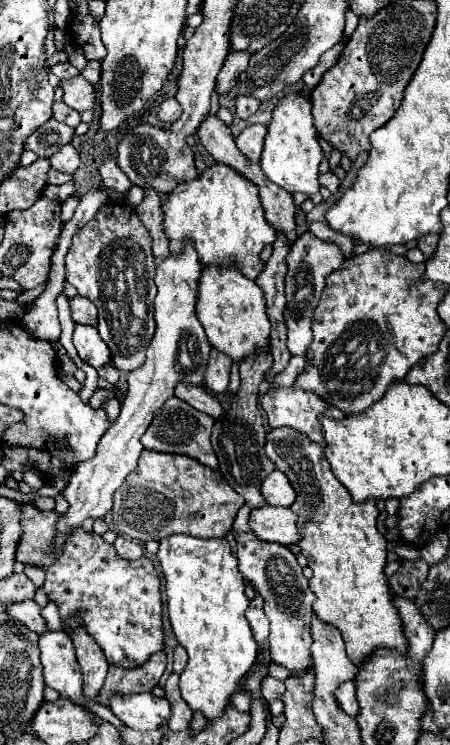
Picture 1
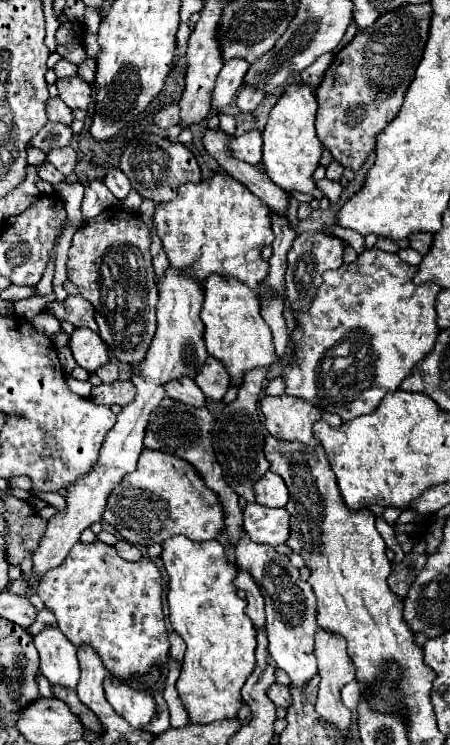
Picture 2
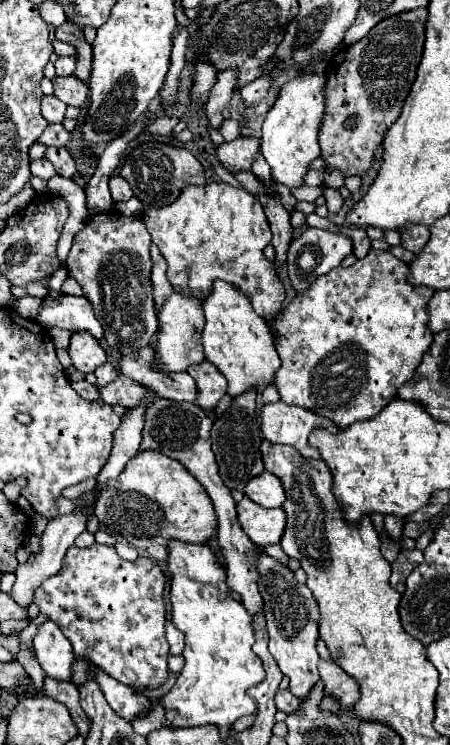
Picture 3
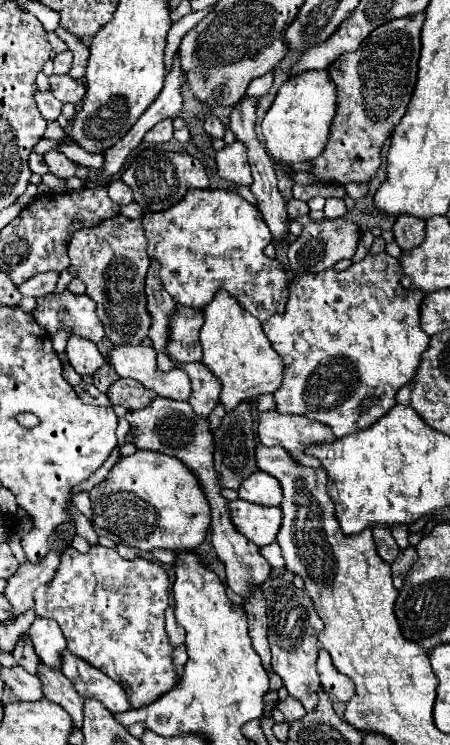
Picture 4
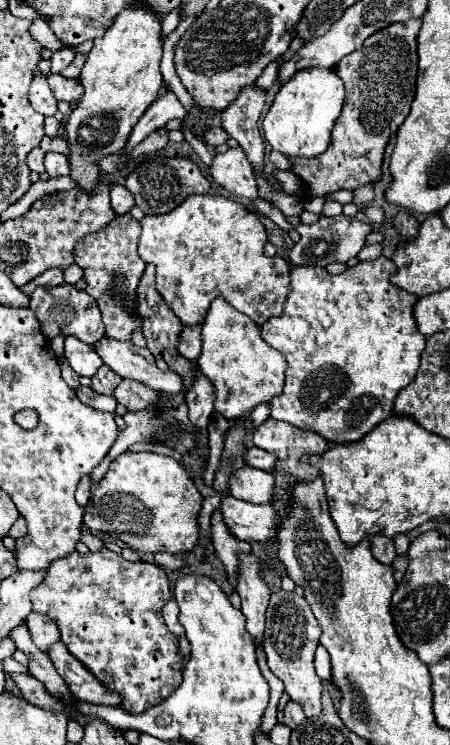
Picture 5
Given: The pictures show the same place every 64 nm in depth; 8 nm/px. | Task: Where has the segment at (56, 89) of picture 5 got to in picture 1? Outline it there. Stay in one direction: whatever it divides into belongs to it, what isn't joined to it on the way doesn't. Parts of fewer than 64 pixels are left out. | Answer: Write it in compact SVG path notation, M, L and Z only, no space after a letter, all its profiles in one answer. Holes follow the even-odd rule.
M74 76L70 80L60 82L60 88L64 90L62 100L82 112L82 110L90 110L94 106L94 86L84 78L84 76Z

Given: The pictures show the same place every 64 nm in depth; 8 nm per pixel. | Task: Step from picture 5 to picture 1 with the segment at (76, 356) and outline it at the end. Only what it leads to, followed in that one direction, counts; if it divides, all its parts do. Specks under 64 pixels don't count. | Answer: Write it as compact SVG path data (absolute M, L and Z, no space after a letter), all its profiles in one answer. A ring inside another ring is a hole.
M78 324L74 330L74 346L76 346L82 362L86 362L94 368L100 368L110 362L110 350L100 340L94 326L80 326Z

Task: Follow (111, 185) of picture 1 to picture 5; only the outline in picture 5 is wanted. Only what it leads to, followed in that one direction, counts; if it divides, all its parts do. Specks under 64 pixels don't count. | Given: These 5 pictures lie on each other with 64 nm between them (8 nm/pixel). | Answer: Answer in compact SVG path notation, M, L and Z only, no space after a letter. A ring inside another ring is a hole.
M120 184L112 186L110 204L112 204L112 210L114 210L116 216L124 216L124 214L128 214L134 208L132 194L126 190L126 186L120 186Z

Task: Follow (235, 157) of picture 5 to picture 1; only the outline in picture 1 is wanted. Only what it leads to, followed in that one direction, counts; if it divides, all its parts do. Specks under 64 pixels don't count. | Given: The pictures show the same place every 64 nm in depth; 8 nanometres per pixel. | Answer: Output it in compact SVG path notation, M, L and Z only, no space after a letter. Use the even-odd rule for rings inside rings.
M252 124L252 126L248 126L246 130L240 132L240 136L236 138L236 146L238 146L238 150L240 150L248 160L260 162L264 136L266 136L266 126L262 126L262 124Z

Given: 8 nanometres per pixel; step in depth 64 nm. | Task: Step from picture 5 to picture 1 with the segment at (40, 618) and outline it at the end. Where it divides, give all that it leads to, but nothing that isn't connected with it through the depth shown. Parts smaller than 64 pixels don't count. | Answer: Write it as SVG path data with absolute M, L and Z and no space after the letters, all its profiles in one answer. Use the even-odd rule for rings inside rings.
M58 630L58 632L44 632L40 634L40 640L38 640L38 648L40 648L40 660L42 660L42 666L44 666L44 682L58 690L58 694L62 694L64 698L70 698L72 702L78 702L78 704L86 704L88 708L92 708L94 713L100 718L110 722L117 729L124 729L127 726L119 720L109 707L99 706L98 704L84 700L80 696L80 684L82 684L82 672L80 672L80 666L78 666L78 660L76 660L76 654L74 654L74 644L70 640L70 636L64 632L64 630Z

